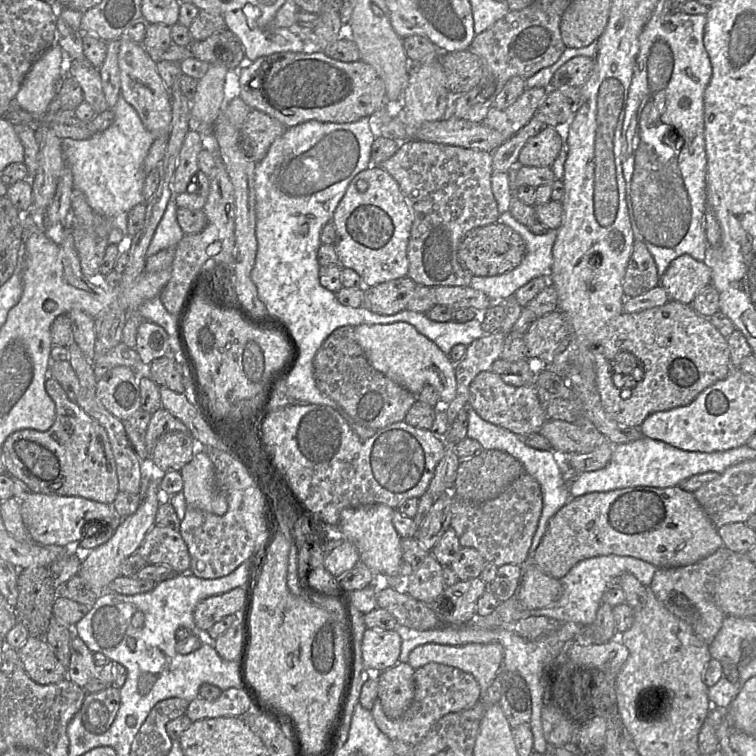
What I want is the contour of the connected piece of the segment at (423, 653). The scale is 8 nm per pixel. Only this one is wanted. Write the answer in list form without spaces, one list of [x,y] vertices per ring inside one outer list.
[[[498,642],[456,646],[427,643],[415,647],[408,659],[415,670],[428,663],[439,663],[471,674],[480,687],[480,697],[502,669],[502,661],[503,647]]]

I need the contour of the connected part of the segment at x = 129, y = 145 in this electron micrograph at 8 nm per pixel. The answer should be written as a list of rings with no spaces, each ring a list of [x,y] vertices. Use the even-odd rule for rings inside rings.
[[[119,95],[111,109],[113,123],[103,132],[93,134],[88,139],[62,139],[62,151],[66,164],[73,175],[75,190],[81,191],[94,212],[119,229],[125,236],[129,211],[136,205],[145,203],[143,186],[147,177],[144,160],[156,137],[143,125],[137,111]]]

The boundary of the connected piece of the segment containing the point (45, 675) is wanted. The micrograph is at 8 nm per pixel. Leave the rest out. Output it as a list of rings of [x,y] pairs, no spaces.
[[[30,635],[17,649],[28,676],[38,684],[57,683],[67,678],[65,668],[43,637]]]

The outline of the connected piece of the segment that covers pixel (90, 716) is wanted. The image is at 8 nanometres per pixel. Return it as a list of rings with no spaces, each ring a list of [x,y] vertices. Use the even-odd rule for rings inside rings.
[[[115,686],[86,694],[79,710],[85,729],[97,735],[105,733],[114,722],[120,703],[120,689]]]

